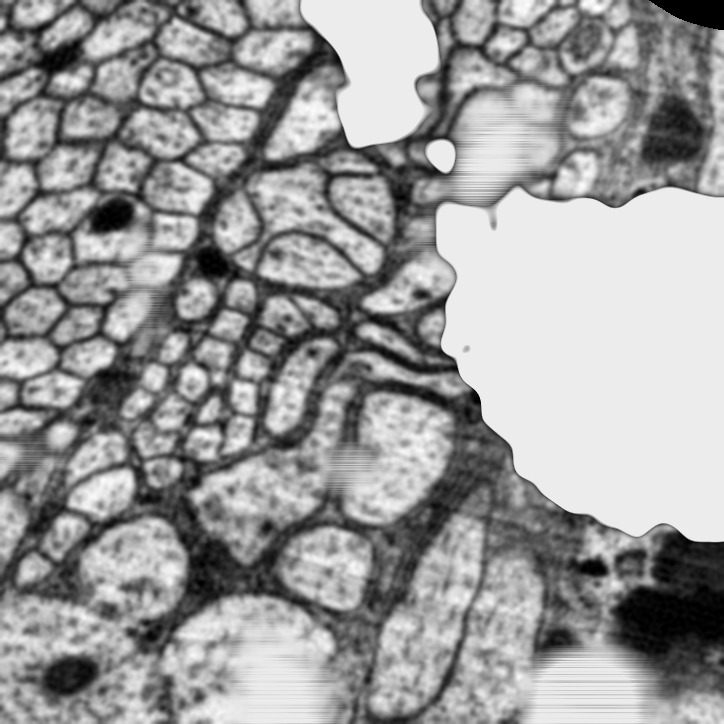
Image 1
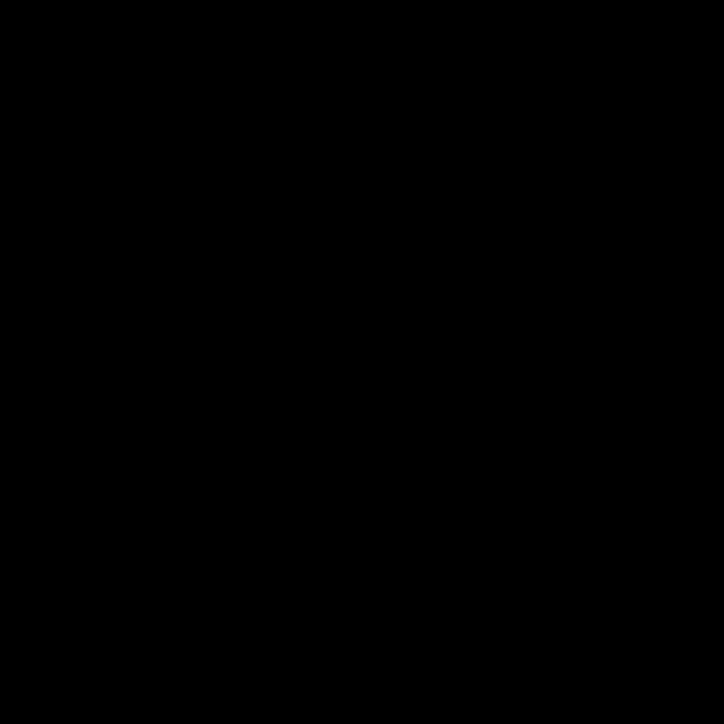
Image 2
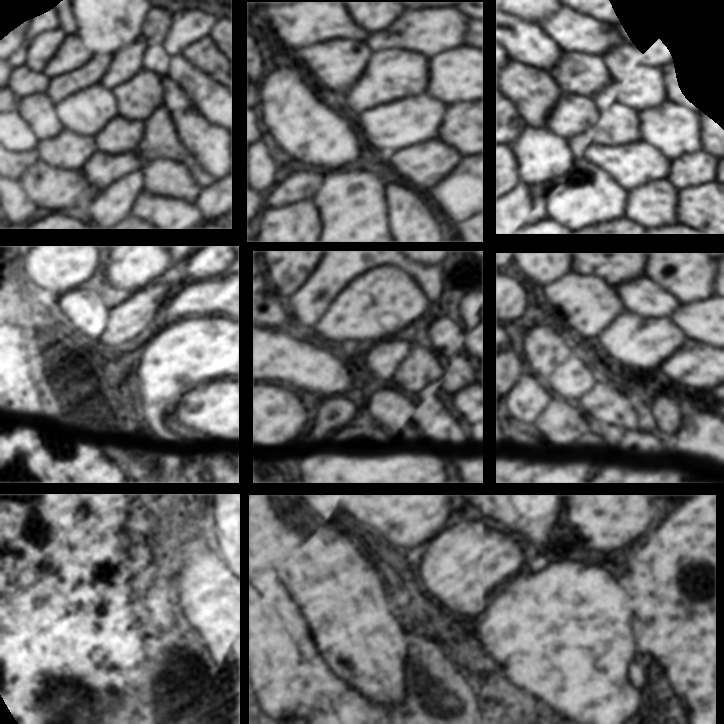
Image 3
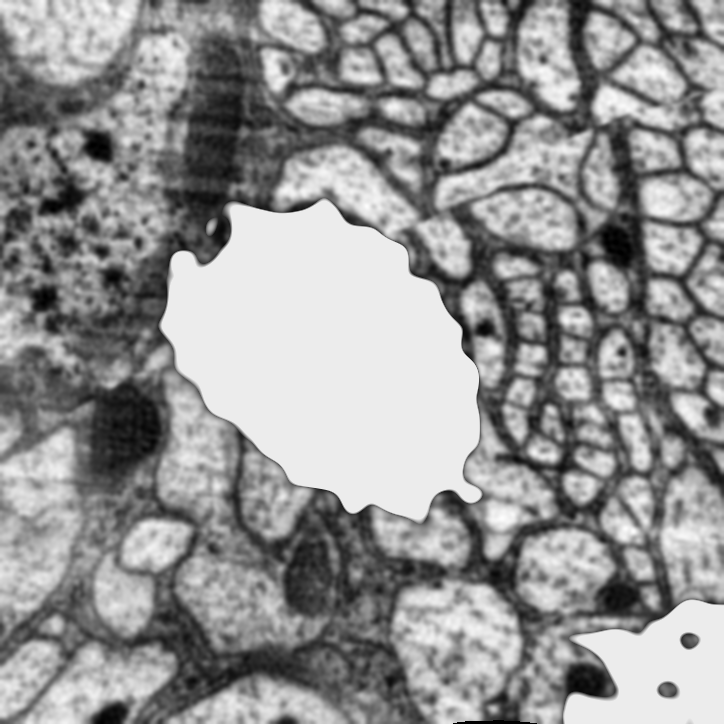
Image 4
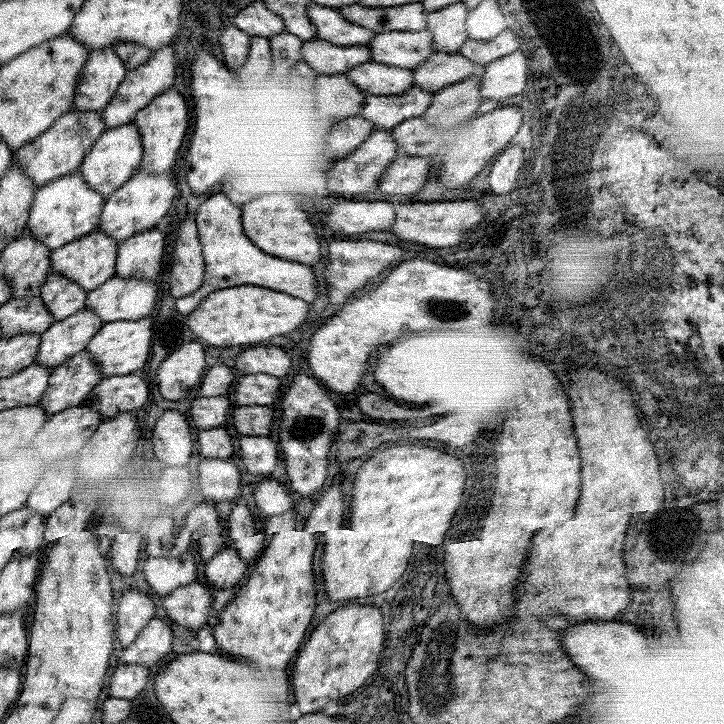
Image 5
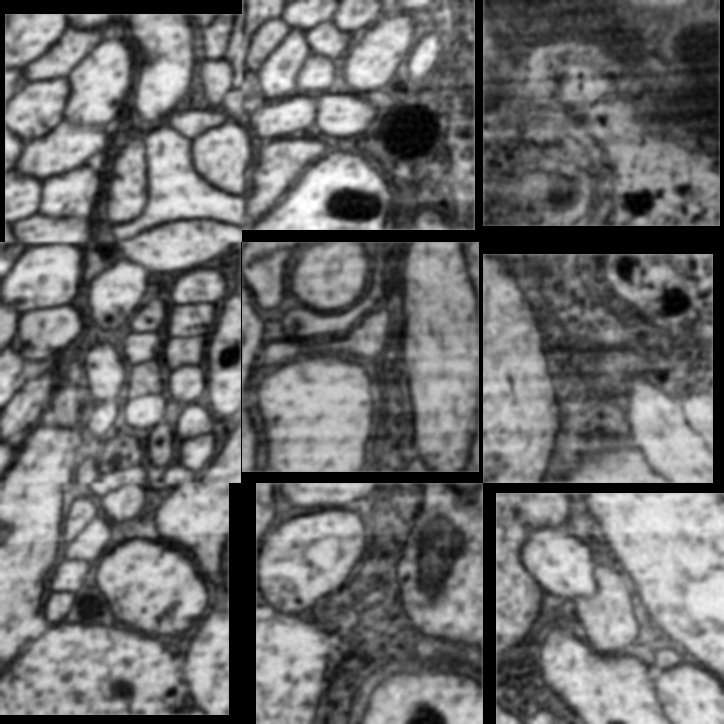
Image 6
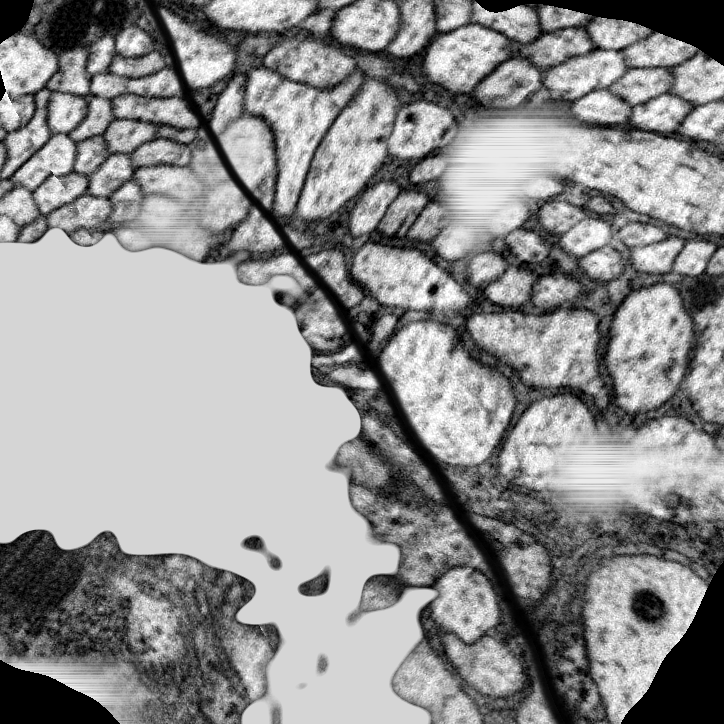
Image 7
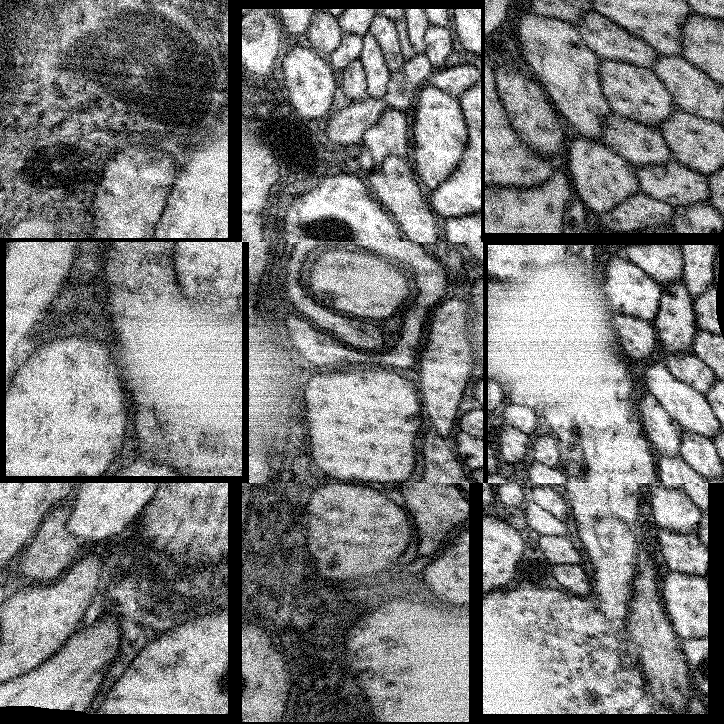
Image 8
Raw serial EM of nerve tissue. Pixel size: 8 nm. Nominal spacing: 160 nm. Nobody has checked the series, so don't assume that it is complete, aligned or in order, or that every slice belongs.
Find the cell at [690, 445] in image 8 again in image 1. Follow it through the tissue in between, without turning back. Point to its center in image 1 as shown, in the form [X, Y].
[80, 322]

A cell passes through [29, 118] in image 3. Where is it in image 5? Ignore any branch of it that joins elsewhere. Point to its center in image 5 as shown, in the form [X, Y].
[448, 25]

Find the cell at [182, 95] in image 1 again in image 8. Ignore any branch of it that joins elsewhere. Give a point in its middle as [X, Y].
[703, 146]

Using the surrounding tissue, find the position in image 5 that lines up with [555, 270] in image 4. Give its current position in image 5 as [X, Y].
[238, 363]

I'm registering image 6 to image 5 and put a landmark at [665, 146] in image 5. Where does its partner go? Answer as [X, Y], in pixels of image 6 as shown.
[602, 65]

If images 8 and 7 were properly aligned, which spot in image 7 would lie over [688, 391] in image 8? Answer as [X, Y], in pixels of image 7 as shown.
[599, 55]

